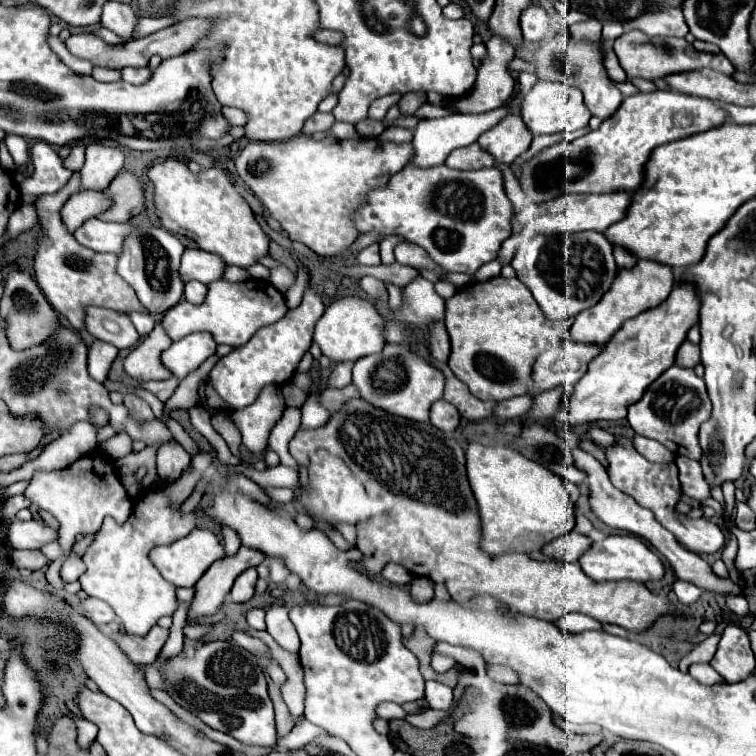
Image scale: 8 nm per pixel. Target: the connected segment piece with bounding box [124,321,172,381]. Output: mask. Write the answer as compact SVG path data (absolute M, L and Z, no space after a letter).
M160 321L150 331L148 337L144 337L124 359L124 369L132 379L138 381L156 381L156 379L170 379L172 373L164 369L160 355L172 345L172 339L164 333L164 327Z

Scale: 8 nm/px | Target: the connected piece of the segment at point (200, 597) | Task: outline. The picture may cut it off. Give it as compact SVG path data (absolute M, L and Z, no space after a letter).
M240 547L236 555L216 561L194 585L196 593L188 611L188 623L198 621L200 617L214 615L222 607L226 595L230 593L234 579L248 567L260 565L264 559L266 557L260 551Z

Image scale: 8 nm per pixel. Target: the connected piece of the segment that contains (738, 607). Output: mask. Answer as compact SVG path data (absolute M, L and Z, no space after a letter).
M728 597L726 599L726 607L736 615L736 617L744 617L748 613L748 601L744 597Z

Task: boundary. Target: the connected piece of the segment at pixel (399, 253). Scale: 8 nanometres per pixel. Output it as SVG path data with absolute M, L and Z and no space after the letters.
M404 241L396 245L394 255L396 255L396 261L402 265L410 265L414 269L436 269L436 263L428 257L428 253L414 243Z

